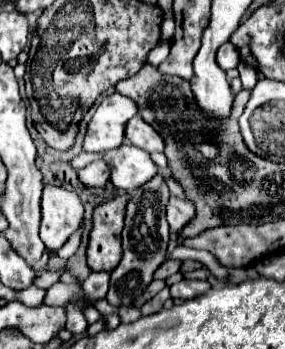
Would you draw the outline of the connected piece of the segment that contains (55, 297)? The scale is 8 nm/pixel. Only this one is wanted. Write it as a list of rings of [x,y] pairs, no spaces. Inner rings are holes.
[[[55,283],[47,289],[47,295],[45,295],[45,305],[59,305],[63,307],[67,301],[79,297],[81,289],[79,285],[67,285],[67,283]]]

